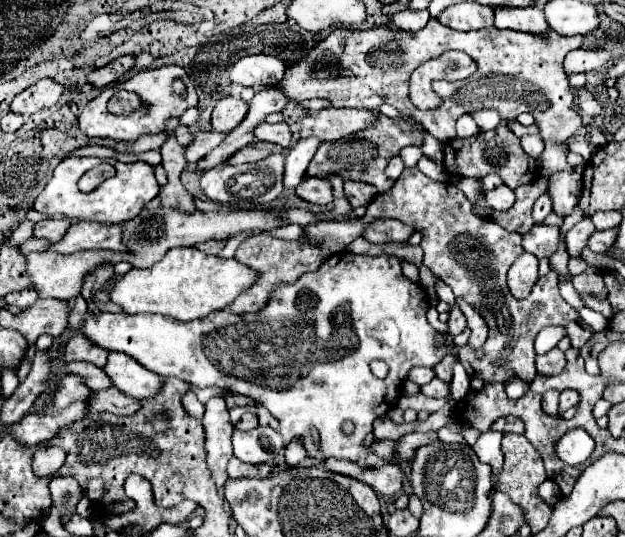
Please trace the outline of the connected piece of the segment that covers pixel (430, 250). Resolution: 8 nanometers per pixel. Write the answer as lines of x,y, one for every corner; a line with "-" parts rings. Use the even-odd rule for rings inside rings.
406,167
402,171
402,175
398,177
398,181
394,183
394,187
390,191
380,193
370,205
368,205
368,213
362,219
352,219
352,221
318,221
314,225
306,227
306,235
310,237
310,241
322,249
328,249
330,253
338,253
344,251
348,247
350,241
354,241
356,237
364,235
364,227
368,227
374,219
398,219
406,225
412,225
414,229
418,229
422,233
422,249
424,249
424,257
432,257
432,265
426,265
436,277
440,277
446,285
452,287
456,297
462,297
466,303
470,303
486,321
488,325
488,339
484,343
484,347
478,353
458,353
460,363
464,365
466,373
470,377
480,377
484,381
510,381
512,377
524,379
524,381
532,381
536,377
536,367
534,367
534,339
540,333
540,329
544,329
546,325
560,325
566,329
566,335
570,337
570,345
580,349
582,343
586,343
590,339
590,335
594,335
594,331
580,321
580,315
574,307
570,307
558,291
558,275
550,270
544,277
540,277
536,281
536,289
532,289
532,293
526,299
514,299
506,287
506,273
512,265
512,249
520,249
522,251
522,237
518,233
510,233
504,227
500,227
498,223
494,223
492,219
484,221
480,217
476,217
470,209
468,199
464,197
464,193
454,187
452,183
436,183
432,179
428,179
426,175
420,173
418,167
-
502,359
502,365
498,367
496,361

